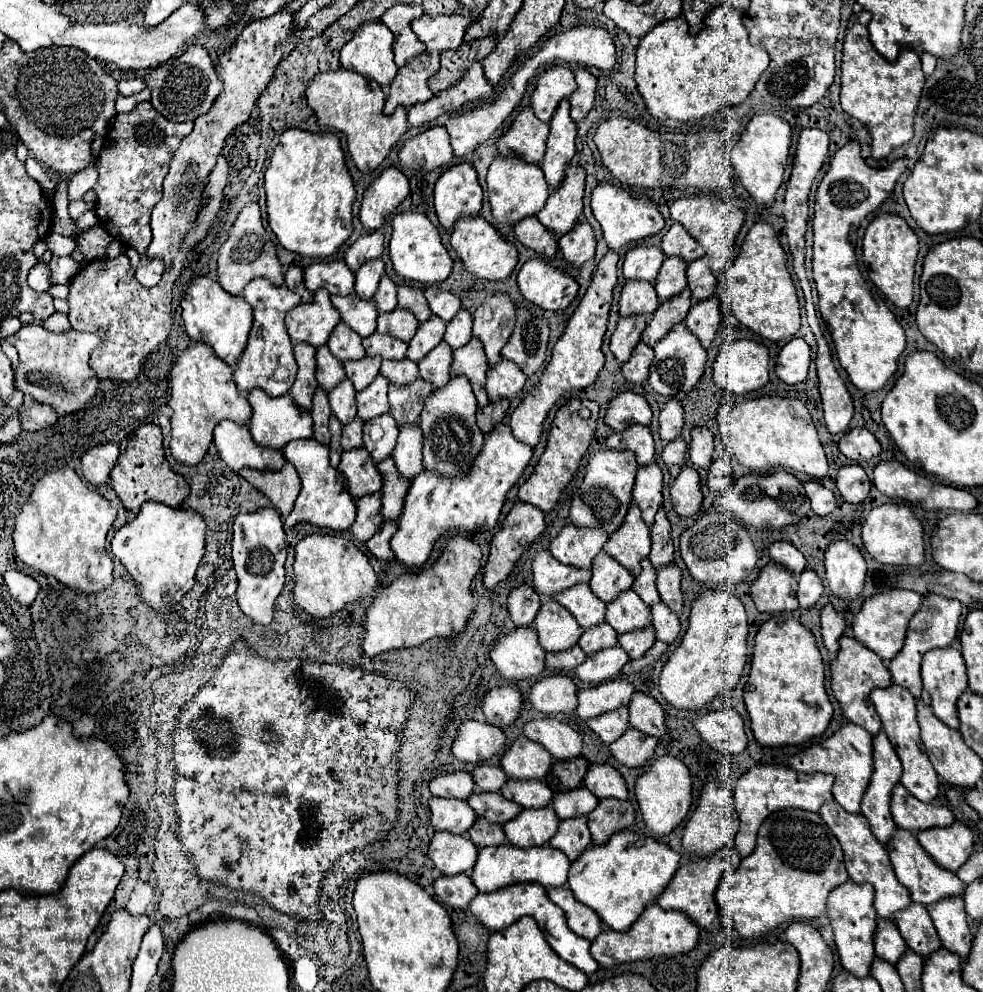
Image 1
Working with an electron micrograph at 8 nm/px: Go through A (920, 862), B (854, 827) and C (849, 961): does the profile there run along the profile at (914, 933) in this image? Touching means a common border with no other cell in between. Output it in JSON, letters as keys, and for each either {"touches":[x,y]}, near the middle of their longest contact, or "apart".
{"A":{"touches":[919,903]},"B":{"touches":[901,911]},"C":"apart"}

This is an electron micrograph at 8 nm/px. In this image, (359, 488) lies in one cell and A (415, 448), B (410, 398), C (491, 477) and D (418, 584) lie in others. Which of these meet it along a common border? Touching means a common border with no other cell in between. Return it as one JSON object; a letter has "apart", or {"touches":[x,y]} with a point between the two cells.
{"A":"apart","B":"apart","C":"apart","D":"apart"}

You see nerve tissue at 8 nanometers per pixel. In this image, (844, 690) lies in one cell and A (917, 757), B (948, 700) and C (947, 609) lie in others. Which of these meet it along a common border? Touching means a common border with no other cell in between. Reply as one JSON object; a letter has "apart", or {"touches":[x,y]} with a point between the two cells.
{"A":{"touches":[874,706]},"B":"apart","C":{"touches":[889,673]}}

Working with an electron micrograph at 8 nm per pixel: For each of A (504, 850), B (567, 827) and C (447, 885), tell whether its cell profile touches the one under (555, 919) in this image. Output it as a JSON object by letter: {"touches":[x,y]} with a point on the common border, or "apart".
{"A":{"touches":[512,885]},"B":"apart","C":{"touches":[472,899]}}

